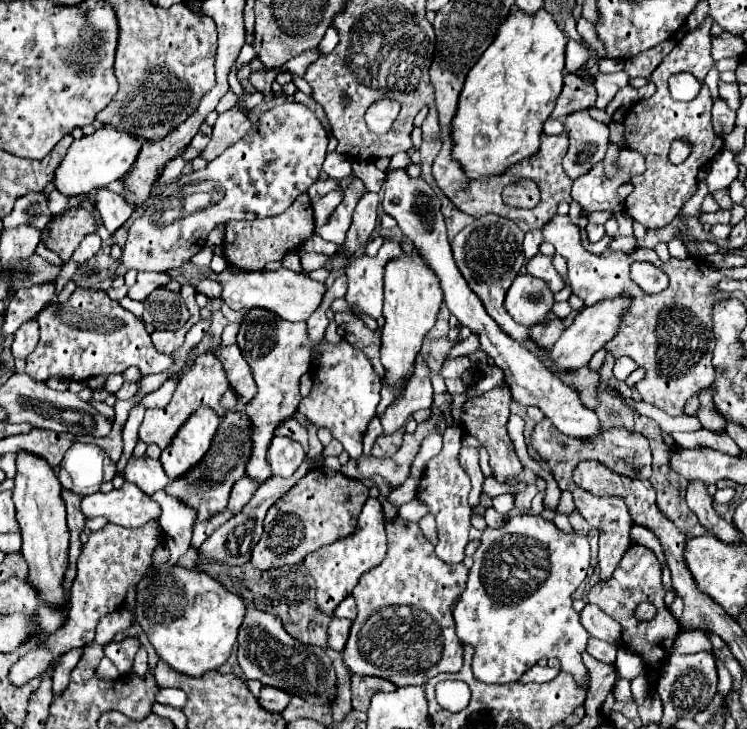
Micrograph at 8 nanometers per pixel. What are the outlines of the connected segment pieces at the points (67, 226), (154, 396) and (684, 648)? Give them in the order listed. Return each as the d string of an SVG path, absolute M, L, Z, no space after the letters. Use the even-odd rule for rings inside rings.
M78 207L64 213L62 217L56 217L56 221L50 225L50 233L44 243L48 249L52 249L64 261L68 261L76 247L80 245L80 241L94 231L96 231L94 217L86 209Z
M178 377L164 381L164 383L160 385L160 389L156 389L156 391L144 395L144 397L138 401L138 405L142 405L144 409L168 405L168 401L172 399L172 393L174 393L174 389L176 389L176 383L178 383Z
M698 631L698 633L680 633L676 637L674 653L698 653L698 651L712 651L710 637L704 631Z

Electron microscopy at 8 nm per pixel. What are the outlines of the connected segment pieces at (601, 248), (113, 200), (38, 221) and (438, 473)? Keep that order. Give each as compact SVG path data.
M585 229L581 230L581 239L582 239L582 245L591 253L599 255L600 253L603 253L609 246L610 242L612 241L612 238L608 235L605 235L600 241L596 243L590 243L587 233Z
M100 187L96 193L96 209L100 211L100 217L110 233L122 227L124 221L132 215L132 205L118 193L108 191L106 187Z
M30 191L16 199L16 205L8 217L4 217L4 229L16 229L18 225L32 225L38 231L46 231L52 221L48 209L48 195L42 191Z
M448 425L444 431L444 447L442 451L430 459L422 473L422 481L418 485L416 497L428 507L428 511L436 517L436 527L438 527L438 543L436 543L436 555L442 561L448 563L460 563L464 559L464 547L468 545L470 529L472 529L472 507L468 505L468 491L470 491L470 479L464 473L464 469L458 463L458 453L460 453L460 441L462 441L464 431L460 425Z

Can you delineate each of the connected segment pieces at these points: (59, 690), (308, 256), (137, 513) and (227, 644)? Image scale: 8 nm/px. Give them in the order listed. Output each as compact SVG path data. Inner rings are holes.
M78 647L78 649L68 651L68 653L62 657L62 661L60 661L60 665L56 667L56 673L54 673L54 677L52 677L54 697L60 697L60 695L66 691L68 681L70 681L70 673L72 673L74 665L80 661L82 653L84 653L84 647Z
M302 253L302 255L300 255L300 261L302 261L304 271L312 271L312 269L326 267L326 263L328 263L330 259L332 259L332 257L320 255L320 253Z
M124 483L124 487L110 493L88 495L82 499L80 509L88 519L106 517L122 527L142 527L150 519L160 517L160 505L132 483Z
M152 565L152 571L138 583L136 621L146 631L160 659L192 677L200 677L228 661L244 615L246 603L238 593L224 589L210 575L196 569Z

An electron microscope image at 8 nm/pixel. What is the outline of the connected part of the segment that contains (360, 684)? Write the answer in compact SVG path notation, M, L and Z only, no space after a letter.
M352 677L352 707L358 711L366 711L370 707L370 699L376 691L394 691L396 685L388 679L380 677Z

